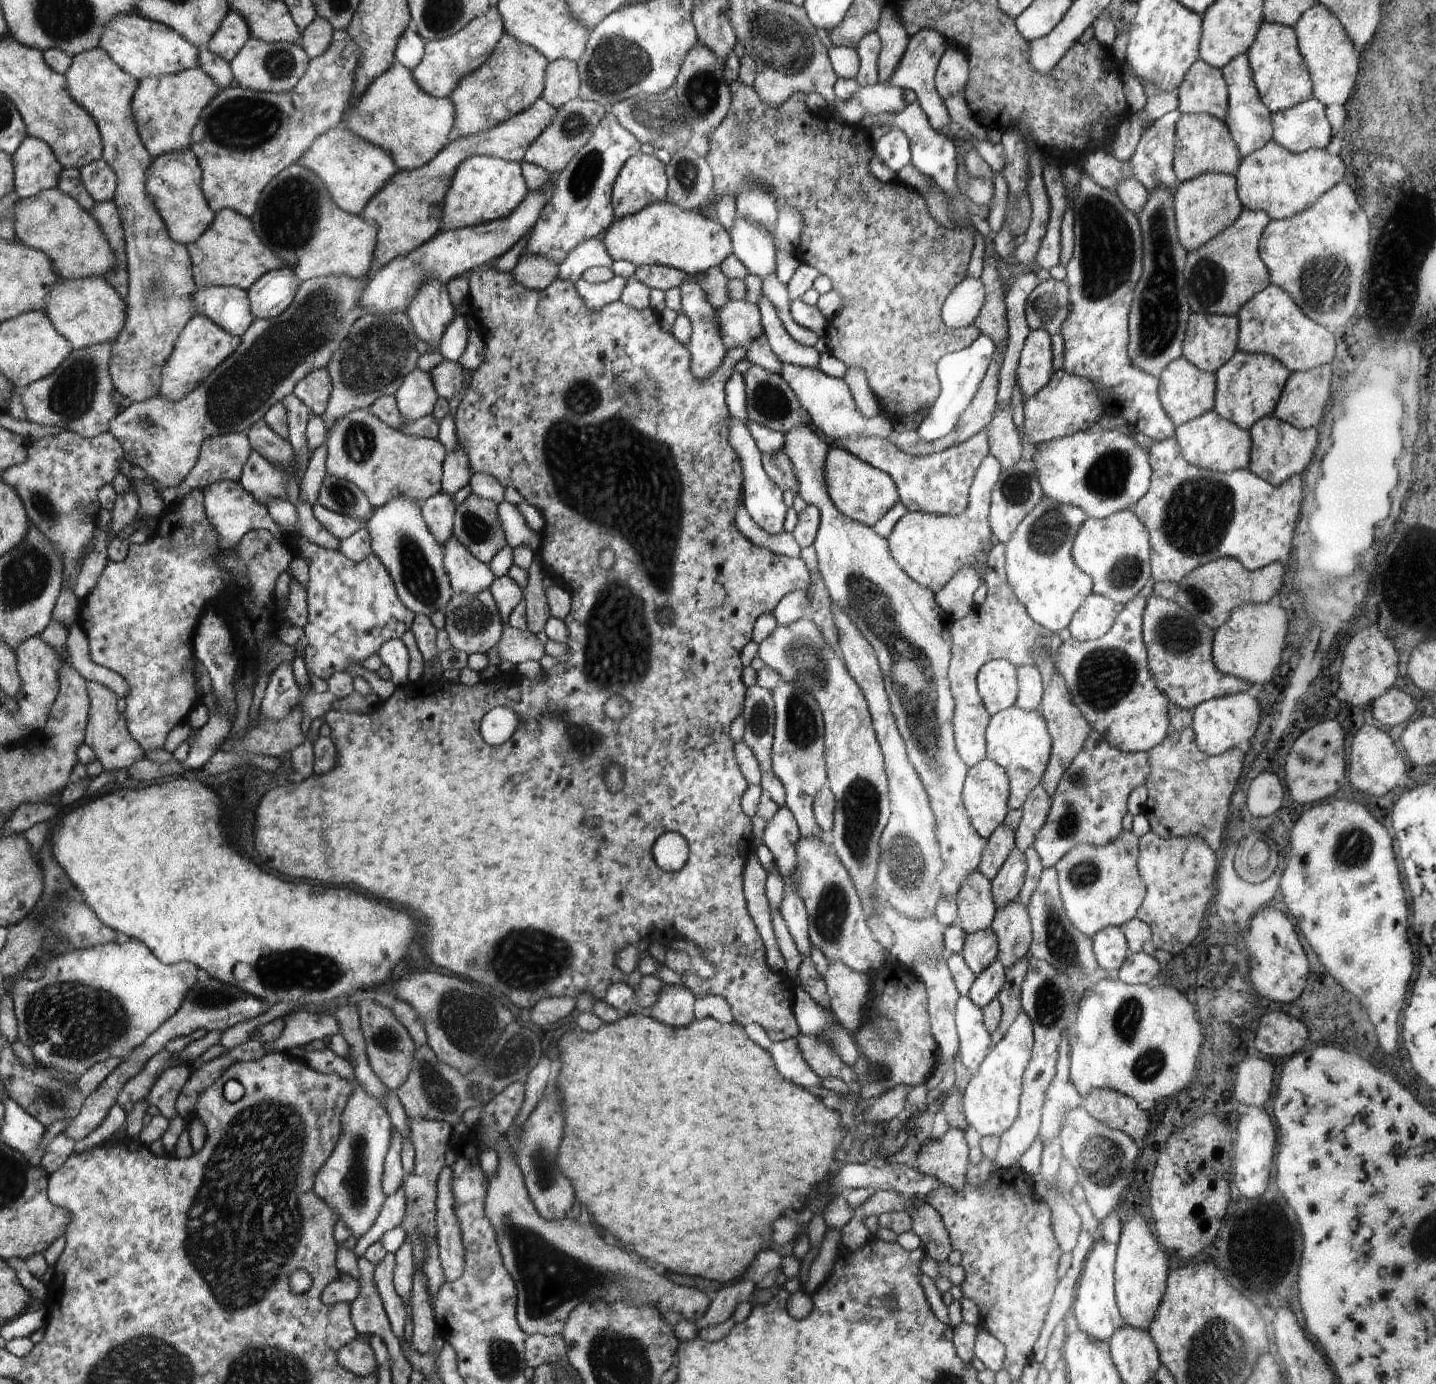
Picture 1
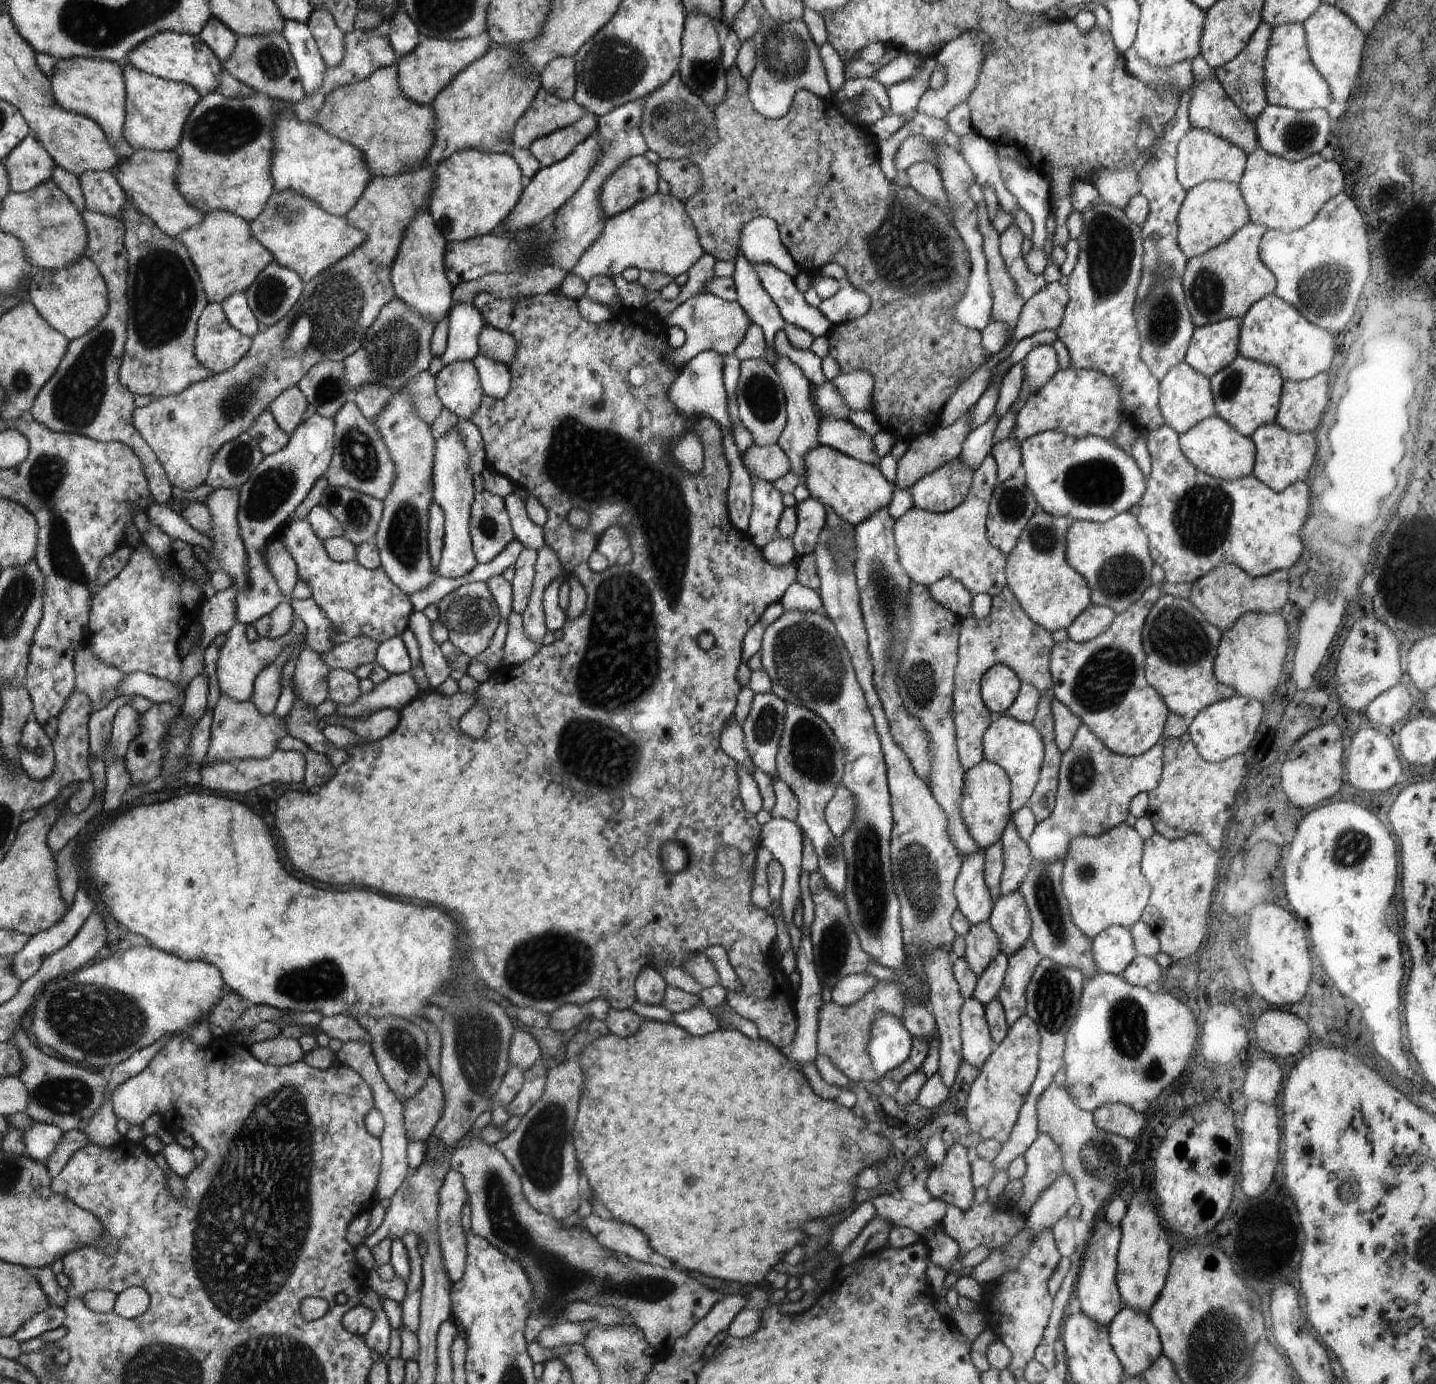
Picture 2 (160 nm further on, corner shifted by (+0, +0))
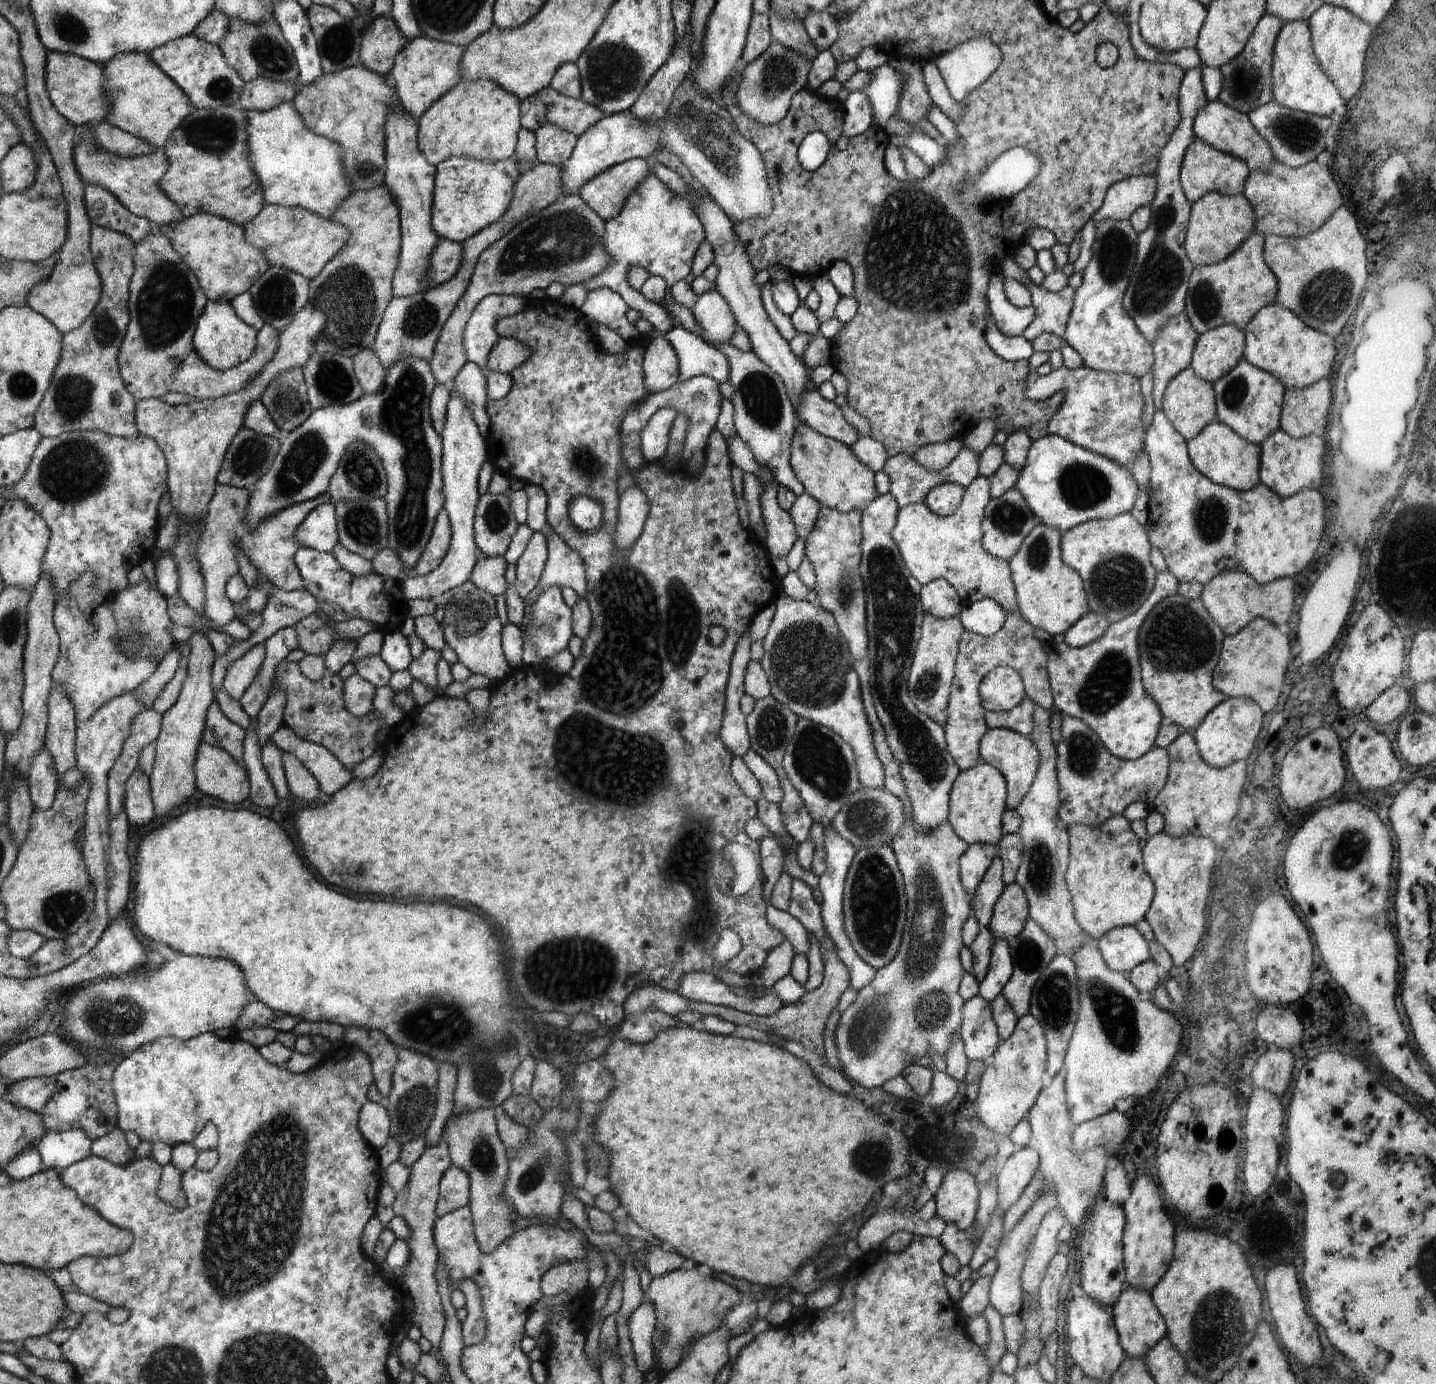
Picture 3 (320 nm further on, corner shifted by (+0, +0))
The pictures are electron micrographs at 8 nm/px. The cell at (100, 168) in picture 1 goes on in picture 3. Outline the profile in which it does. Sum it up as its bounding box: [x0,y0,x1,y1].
[83,184,154,242]

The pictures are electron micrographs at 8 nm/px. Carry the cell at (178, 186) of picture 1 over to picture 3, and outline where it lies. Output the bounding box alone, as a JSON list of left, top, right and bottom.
[75,126,184,226]

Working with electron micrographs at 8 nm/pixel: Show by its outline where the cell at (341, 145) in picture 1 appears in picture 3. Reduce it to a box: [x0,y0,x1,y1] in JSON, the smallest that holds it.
[247,102,353,220]

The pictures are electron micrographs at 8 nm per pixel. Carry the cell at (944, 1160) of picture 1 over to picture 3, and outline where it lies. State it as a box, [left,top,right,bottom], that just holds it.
[934,1171,979,1231]

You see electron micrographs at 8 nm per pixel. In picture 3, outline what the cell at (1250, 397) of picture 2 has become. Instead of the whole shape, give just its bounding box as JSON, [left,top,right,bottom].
[1212,358,1285,445]

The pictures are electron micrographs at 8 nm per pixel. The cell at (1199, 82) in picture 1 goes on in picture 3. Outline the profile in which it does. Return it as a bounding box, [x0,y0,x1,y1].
[1193,99,1275,172]

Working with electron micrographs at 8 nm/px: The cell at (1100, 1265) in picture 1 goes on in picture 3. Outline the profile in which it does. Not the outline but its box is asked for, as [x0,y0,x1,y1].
[1080,1198,1127,1307]

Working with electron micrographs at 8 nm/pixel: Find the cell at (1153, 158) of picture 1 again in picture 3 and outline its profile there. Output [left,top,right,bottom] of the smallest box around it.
[1123,66,1207,345]

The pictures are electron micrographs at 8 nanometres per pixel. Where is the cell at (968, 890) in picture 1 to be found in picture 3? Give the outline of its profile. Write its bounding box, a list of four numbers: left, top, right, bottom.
[959,844,998,898]

